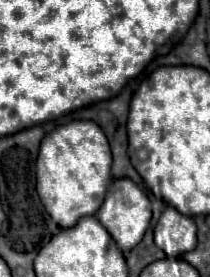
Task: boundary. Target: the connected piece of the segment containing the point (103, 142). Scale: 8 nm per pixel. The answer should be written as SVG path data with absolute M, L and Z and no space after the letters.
M72 121L44 137L36 161L36 189L54 223L70 229L80 217L94 215L100 209L110 183L110 165L108 139L94 121Z

